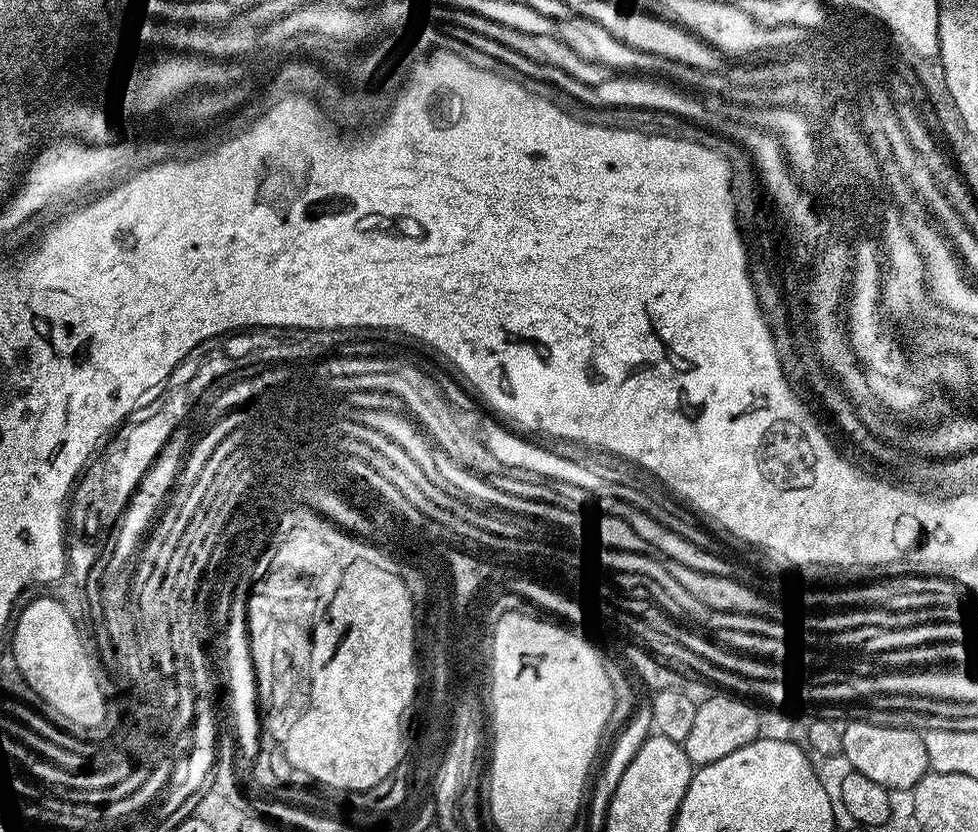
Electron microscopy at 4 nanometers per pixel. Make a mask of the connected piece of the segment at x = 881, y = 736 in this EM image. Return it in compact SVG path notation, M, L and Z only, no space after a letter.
M868 718L843 725L840 752L848 759L847 767L851 771L866 774L866 778L878 782L878 786L898 792L913 789L930 771L926 758L926 742L921 733L878 725Z

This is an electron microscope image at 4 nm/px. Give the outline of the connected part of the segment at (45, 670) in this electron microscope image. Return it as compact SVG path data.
M55 595L40 596L37 600L30 601L21 612L19 609L11 636L10 655L18 662L22 678L26 678L30 686L34 686L44 702L55 706L73 722L79 722L87 728L96 728L96 722L103 715L96 677L98 668L94 657L86 654L86 646L82 646L78 626L74 626L74 618L70 618L70 610L66 610L66 606L62 606Z

